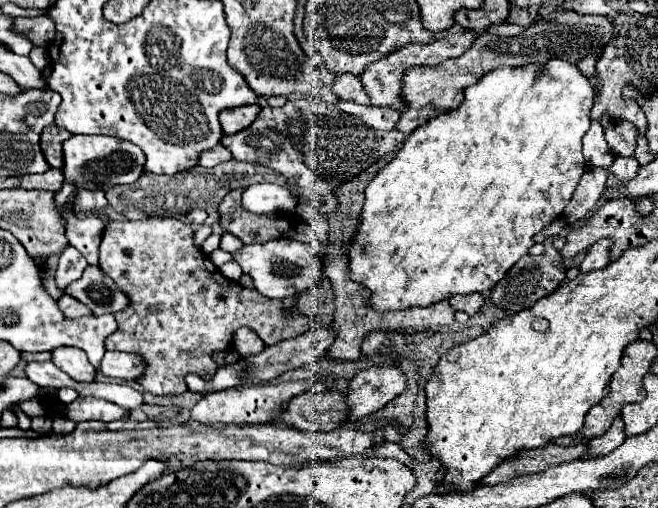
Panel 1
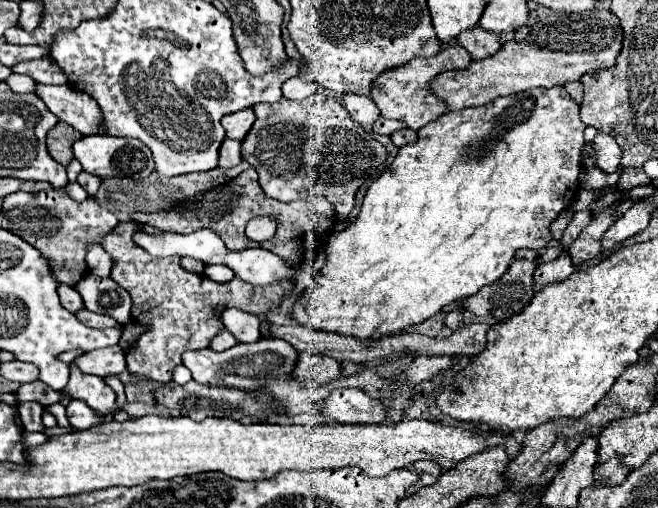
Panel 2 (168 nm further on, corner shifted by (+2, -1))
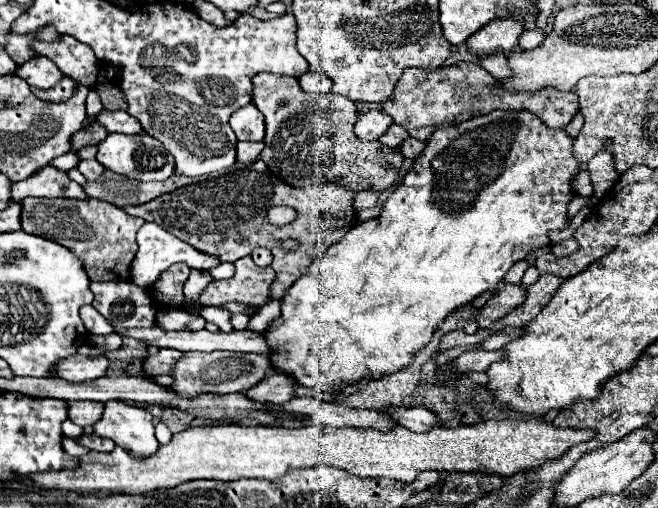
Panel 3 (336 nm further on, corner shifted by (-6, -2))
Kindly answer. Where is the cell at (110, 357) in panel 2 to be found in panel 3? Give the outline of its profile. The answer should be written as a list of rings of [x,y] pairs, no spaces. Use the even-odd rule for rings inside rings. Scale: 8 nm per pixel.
[[[72,354],[56,366],[56,376],[68,382],[92,382],[106,374],[110,360],[106,356]]]

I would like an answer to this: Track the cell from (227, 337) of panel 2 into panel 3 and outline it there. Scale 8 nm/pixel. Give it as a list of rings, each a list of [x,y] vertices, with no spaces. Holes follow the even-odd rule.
[[[202,308],[200,314],[206,318],[206,322],[214,322],[222,332],[232,332],[232,324],[230,318],[232,314],[226,308]]]

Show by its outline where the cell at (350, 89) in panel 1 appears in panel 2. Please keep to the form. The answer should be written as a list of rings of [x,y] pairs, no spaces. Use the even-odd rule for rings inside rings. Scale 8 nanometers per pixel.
[[[344,95],[344,107],[350,113],[350,119],[354,119],[354,123],[360,123],[362,127],[370,127],[380,117],[374,101],[364,95]]]

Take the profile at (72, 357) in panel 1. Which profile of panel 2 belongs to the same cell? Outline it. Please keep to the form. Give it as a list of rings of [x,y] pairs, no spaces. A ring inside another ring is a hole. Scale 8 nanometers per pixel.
[[[70,365],[70,381],[64,387],[66,393],[70,393],[74,399],[84,401],[96,415],[100,417],[112,417],[118,409],[116,405],[116,393],[100,379],[94,375],[86,375],[74,365]]]

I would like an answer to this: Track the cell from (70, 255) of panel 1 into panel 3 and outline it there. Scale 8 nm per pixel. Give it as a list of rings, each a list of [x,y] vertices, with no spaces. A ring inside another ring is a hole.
[[[82,306],[80,318],[82,318],[82,322],[84,322],[84,326],[88,328],[90,334],[110,334],[110,332],[114,332],[114,328],[108,324],[108,320],[94,306]]]

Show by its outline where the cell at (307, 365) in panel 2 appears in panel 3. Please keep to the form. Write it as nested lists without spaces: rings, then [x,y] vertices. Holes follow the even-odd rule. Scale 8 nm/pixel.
[[[284,372],[268,374],[264,382],[250,388],[246,394],[252,396],[252,400],[272,402],[272,404],[284,404],[286,400],[294,398],[294,392],[298,388],[298,382],[292,376],[286,376]]]

